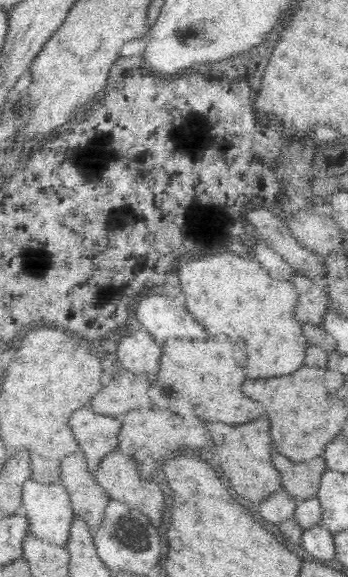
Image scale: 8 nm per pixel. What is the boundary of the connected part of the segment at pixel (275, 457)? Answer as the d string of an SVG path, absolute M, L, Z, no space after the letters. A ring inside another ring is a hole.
M273 451L271 461L279 472L281 486L297 498L316 496L319 487L319 478L326 468L323 457L292 462L279 452Z

